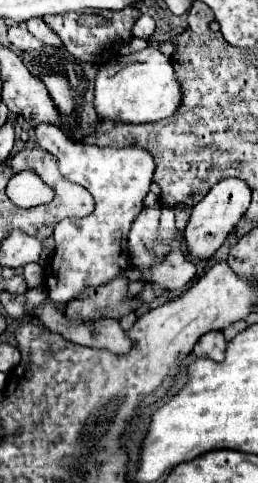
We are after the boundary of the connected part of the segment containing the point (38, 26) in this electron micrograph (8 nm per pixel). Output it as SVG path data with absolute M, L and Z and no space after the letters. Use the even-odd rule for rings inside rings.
M40 17L28 19L26 25L28 25L28 31L30 31L34 37L38 37L44 45L52 45L52 47L60 47L60 45L62 45L60 37L58 37Z

